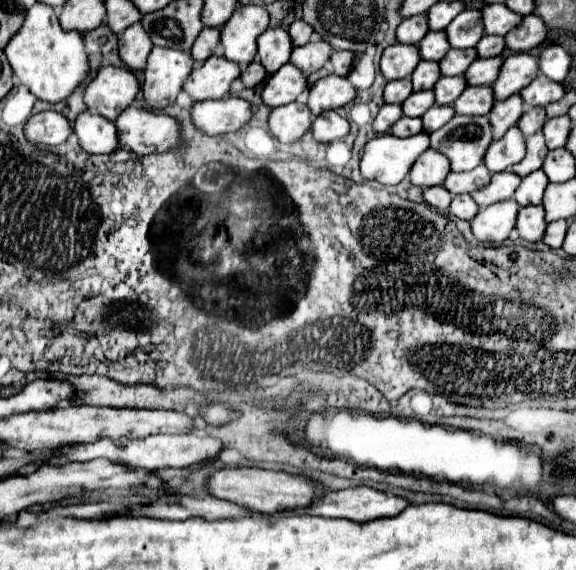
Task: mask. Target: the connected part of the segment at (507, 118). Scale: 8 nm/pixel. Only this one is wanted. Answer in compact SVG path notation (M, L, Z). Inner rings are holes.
M520 95L508 97L508 101L496 101L492 107L492 113L488 113L492 127L494 127L494 139L502 139L504 133L518 123L518 119L524 113L524 101Z

